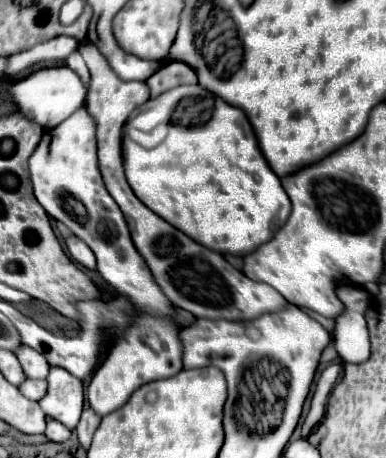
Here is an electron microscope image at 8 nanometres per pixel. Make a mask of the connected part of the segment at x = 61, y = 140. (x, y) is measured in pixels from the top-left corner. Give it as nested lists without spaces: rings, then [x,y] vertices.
[[[85,101],[71,117],[67,117],[63,123],[59,123],[57,127],[43,133],[41,143],[37,145],[33,157],[29,159],[29,169],[31,169],[33,191],[35,191],[35,197],[41,203],[41,207],[53,219],[65,223],[79,239],[83,239],[91,247],[91,251],[97,257],[97,271],[103,275],[103,279],[109,285],[113,285],[121,295],[129,297],[143,315],[143,319],[135,327],[129,327],[125,331],[125,335],[121,337],[121,341],[117,341],[113,345],[113,349],[109,351],[103,365],[97,369],[97,373],[93,375],[89,387],[87,387],[89,405],[93,407],[93,411],[99,417],[105,417],[113,409],[119,409],[121,405],[125,405],[125,401],[133,395],[135,389],[139,389],[141,385],[145,385],[149,381],[173,377],[175,373],[179,373],[183,369],[183,365],[181,365],[181,343],[177,337],[179,329],[169,319],[169,315],[173,313],[173,305],[161,293],[161,289],[157,289],[157,283],[153,281],[153,277],[149,273],[149,267],[145,265],[143,257],[137,253],[137,249],[131,241],[131,235],[129,235],[129,229],[127,229],[127,223],[125,223],[125,217],[123,217],[119,205],[115,203],[113,197],[109,197],[109,191],[105,189],[105,183],[103,183],[103,177],[99,171],[99,163],[97,163],[97,123],[93,123],[93,121],[95,119],[89,115]]]

